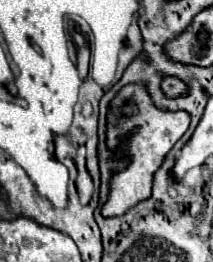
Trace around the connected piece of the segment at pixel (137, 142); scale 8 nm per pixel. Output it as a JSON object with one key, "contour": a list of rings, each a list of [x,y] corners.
{"contour":[[[126,85],[120,89],[116,99],[110,103],[110,111],[108,111],[108,147],[118,151],[120,149],[118,137],[122,135],[126,141],[124,151],[128,151],[132,163],[126,171],[112,177],[110,199],[102,207],[104,217],[124,215],[130,207],[138,205],[140,201],[150,199],[154,173],[164,163],[164,157],[174,147],[174,143],[188,131],[188,127],[190,127],[188,113],[184,113],[184,111],[170,113],[170,111],[156,109],[152,105],[148,93],[144,91],[144,85]]]}

